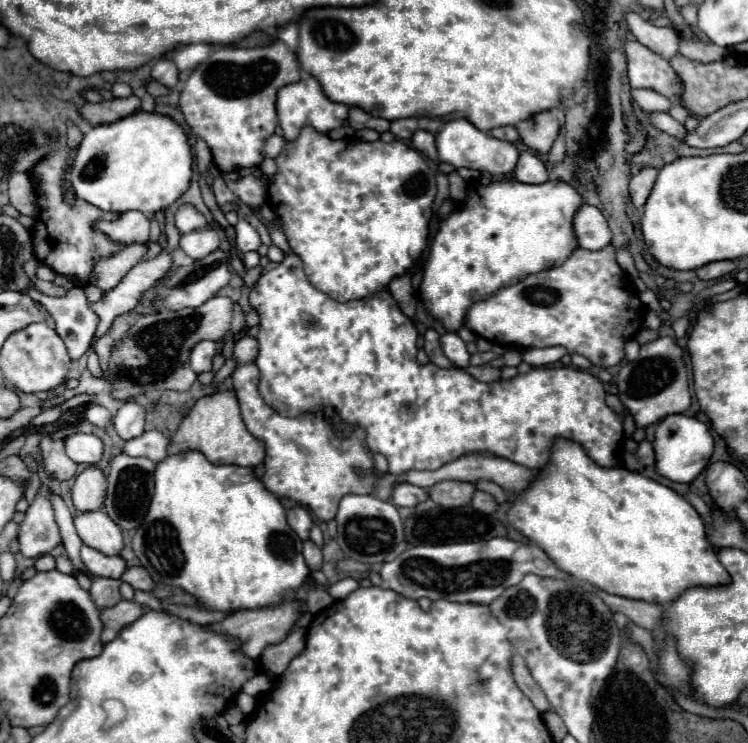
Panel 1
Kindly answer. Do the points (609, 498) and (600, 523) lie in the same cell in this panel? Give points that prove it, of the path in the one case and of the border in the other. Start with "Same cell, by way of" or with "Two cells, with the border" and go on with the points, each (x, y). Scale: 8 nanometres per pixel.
Same cell, by way of (604, 511)

